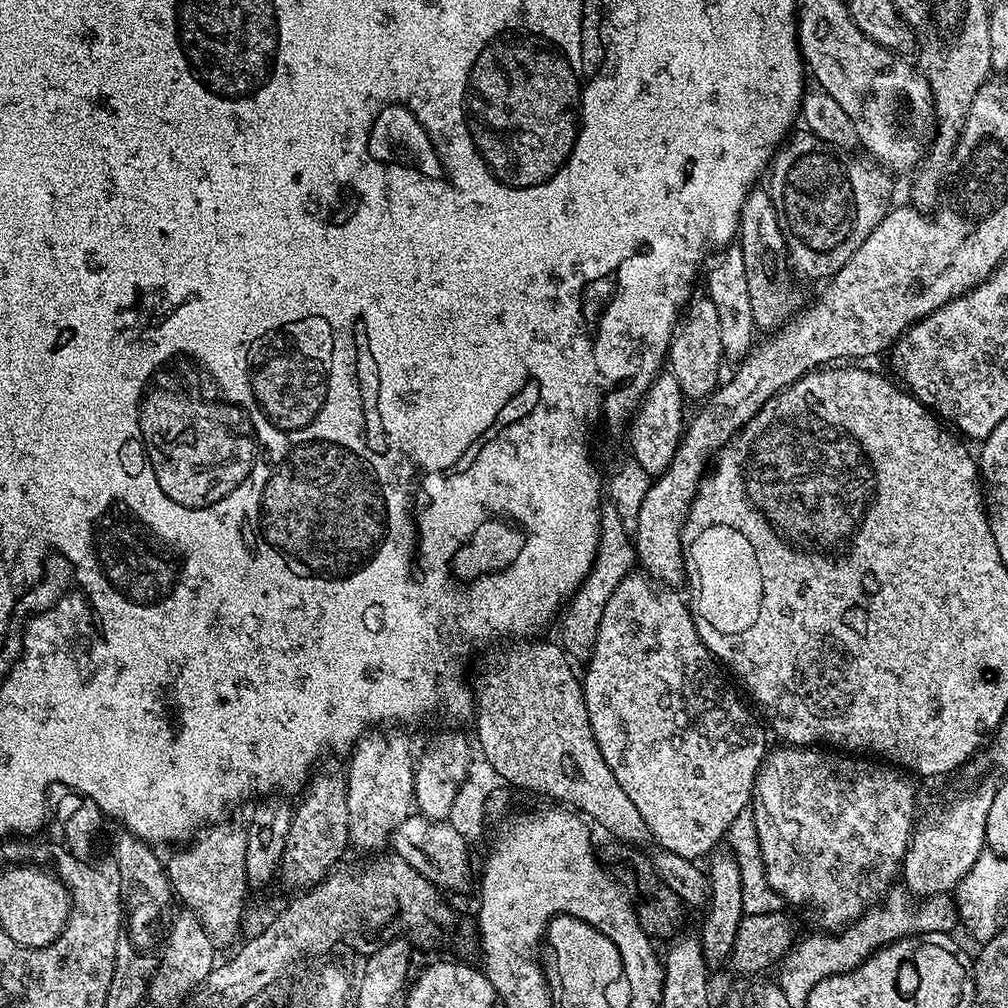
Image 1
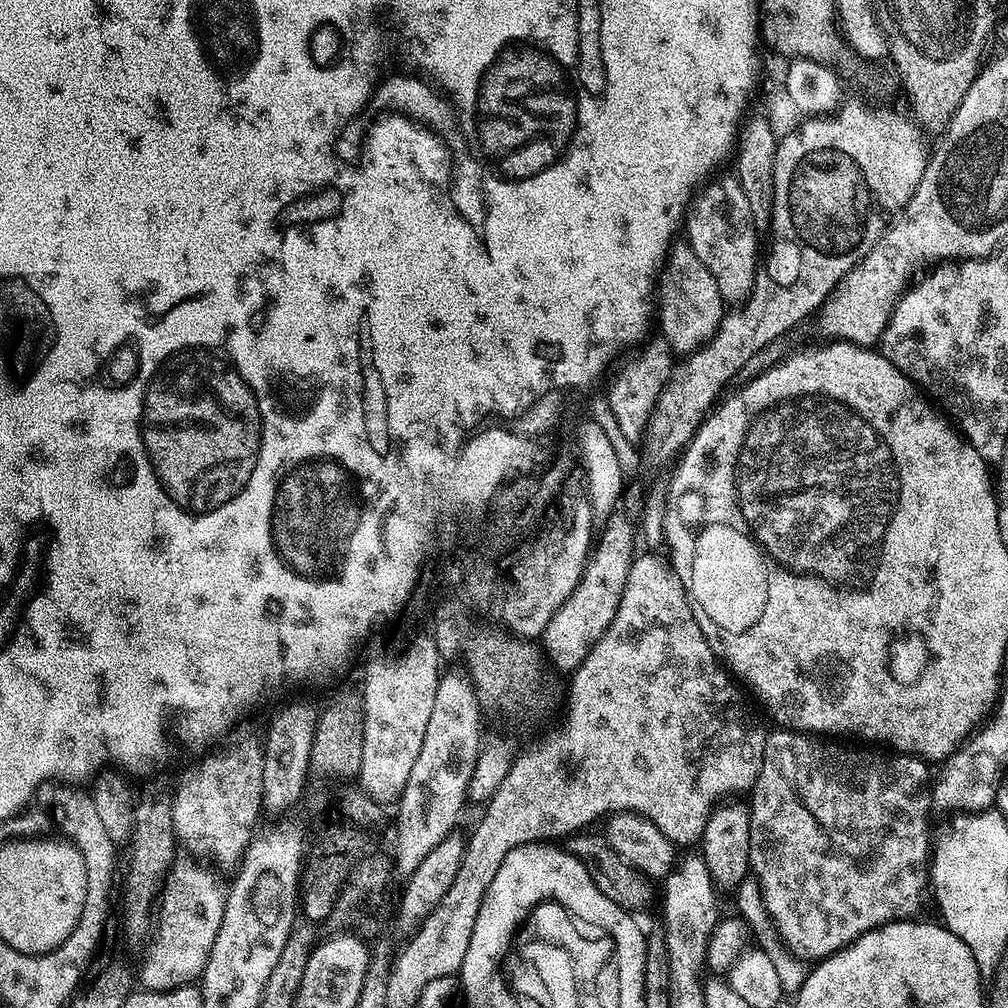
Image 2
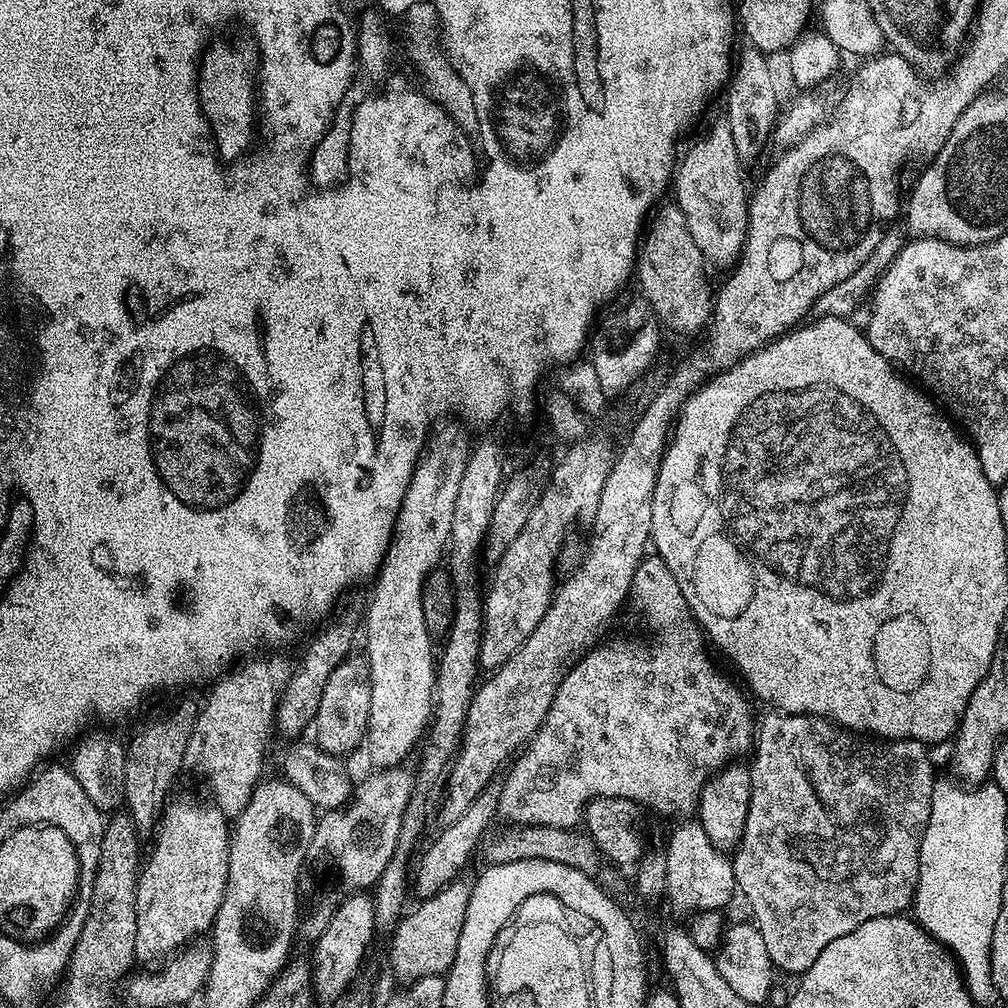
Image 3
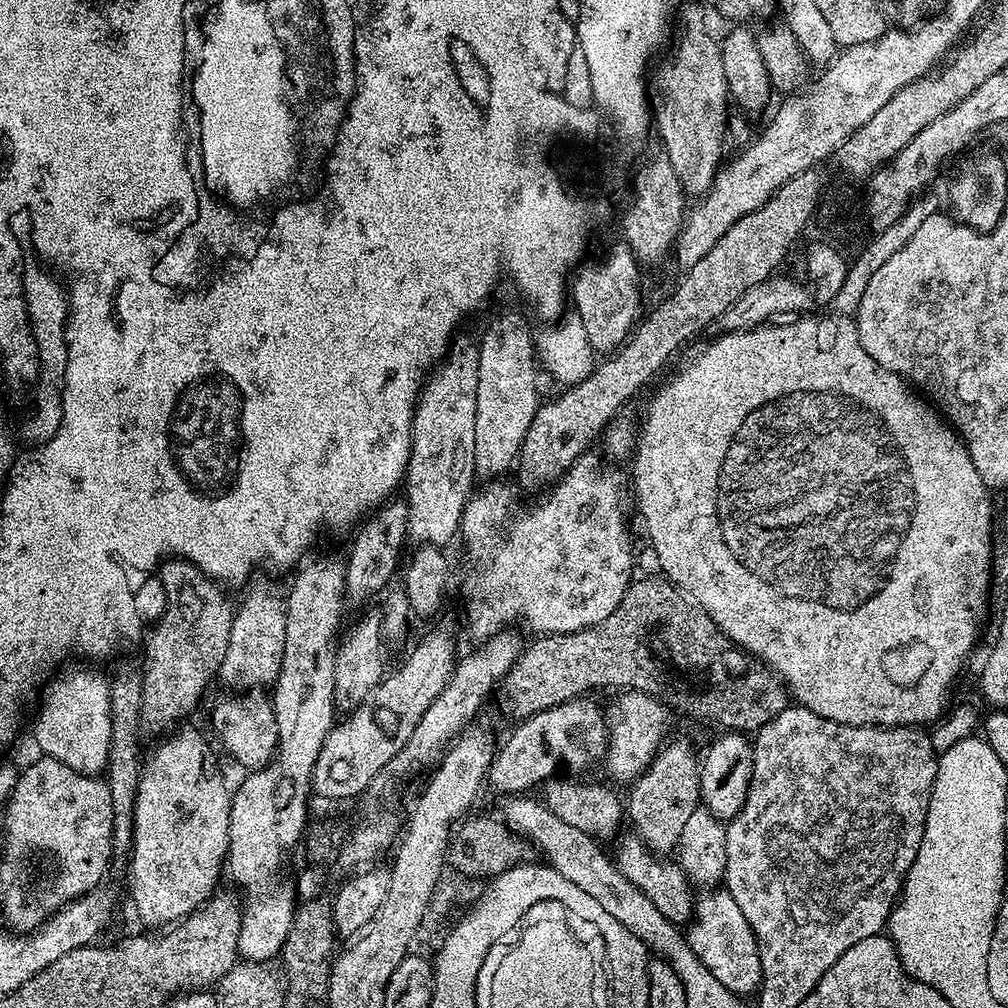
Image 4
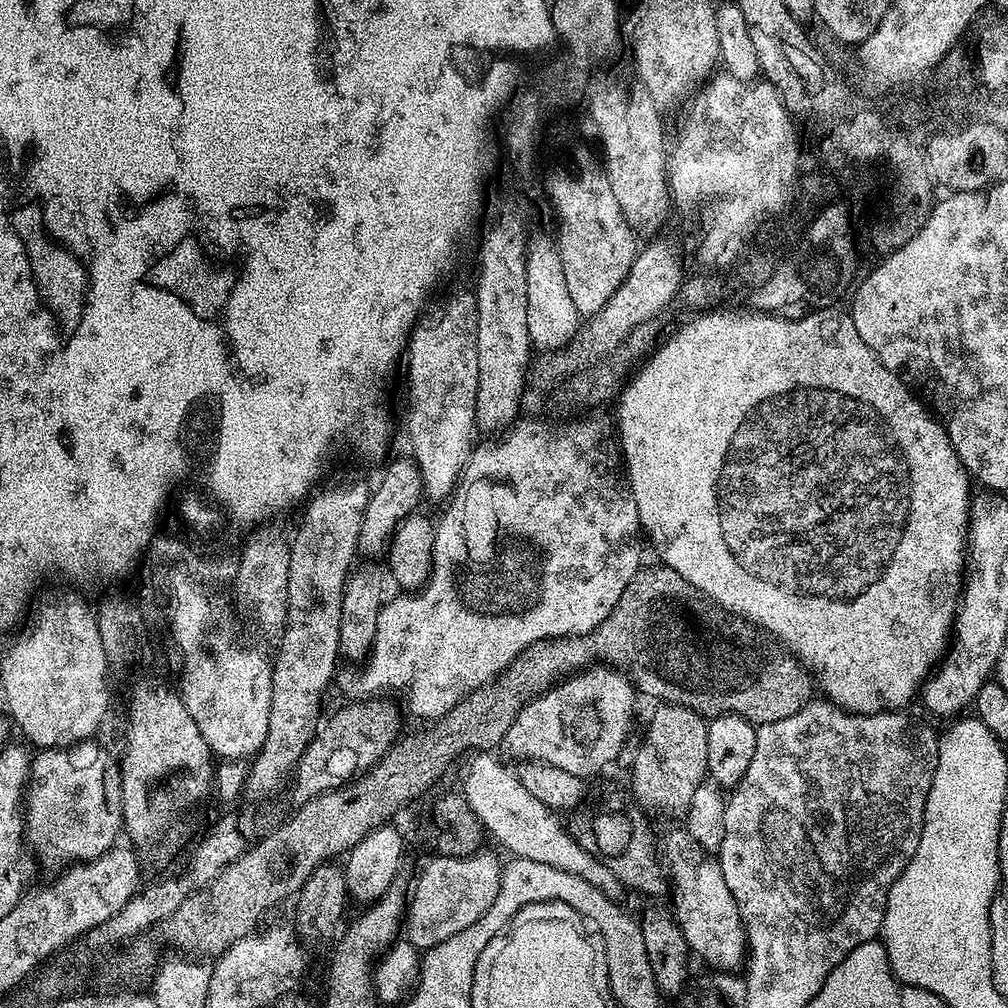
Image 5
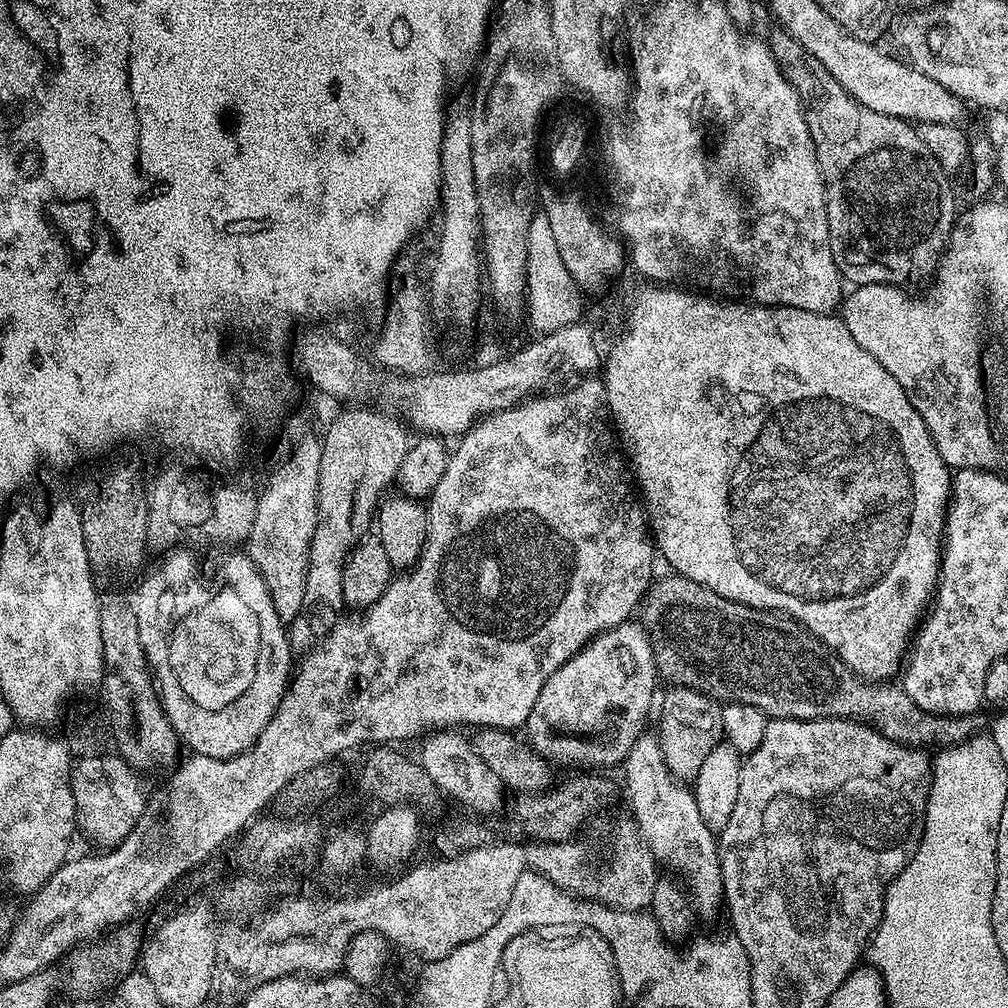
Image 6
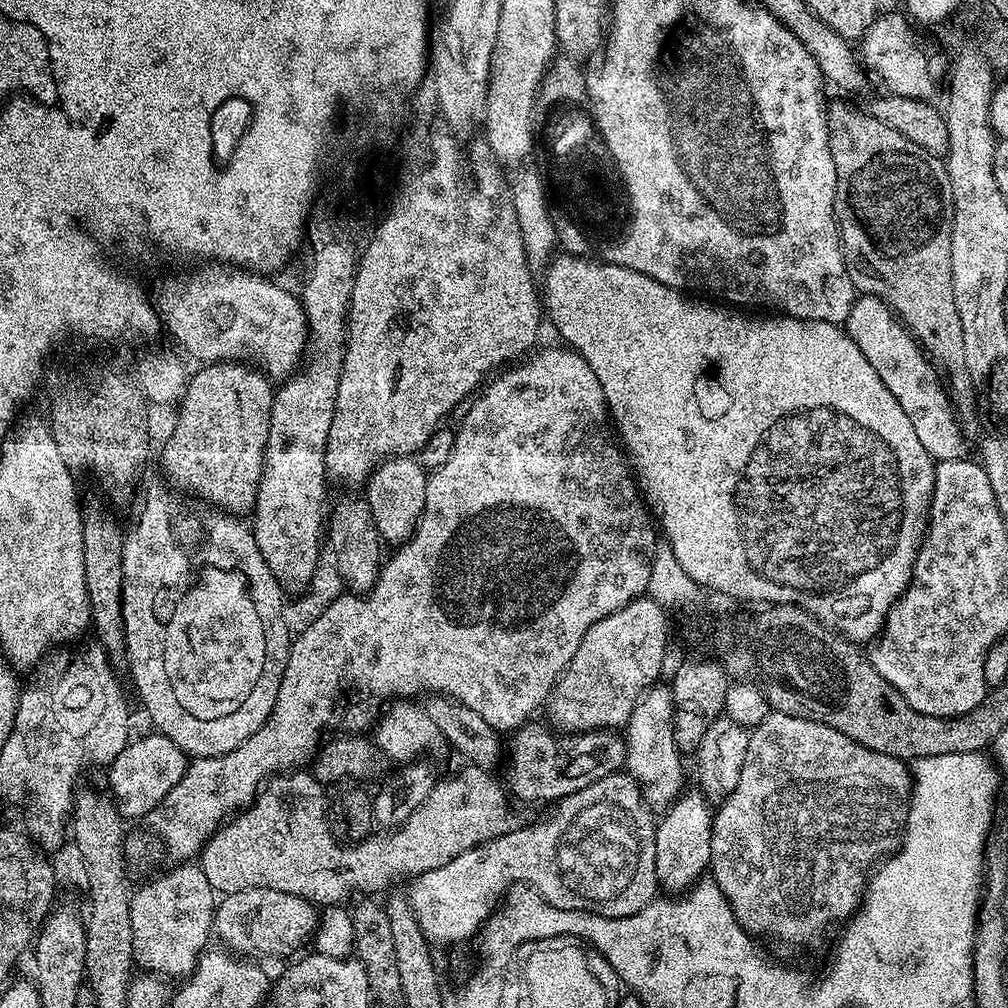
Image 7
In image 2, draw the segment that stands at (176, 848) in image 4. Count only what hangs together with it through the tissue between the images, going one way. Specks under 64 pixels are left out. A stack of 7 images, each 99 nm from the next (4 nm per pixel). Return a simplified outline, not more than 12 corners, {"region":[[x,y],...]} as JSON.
{"region":[[173,863],[139,987],[199,981],[222,926],[225,889]]}

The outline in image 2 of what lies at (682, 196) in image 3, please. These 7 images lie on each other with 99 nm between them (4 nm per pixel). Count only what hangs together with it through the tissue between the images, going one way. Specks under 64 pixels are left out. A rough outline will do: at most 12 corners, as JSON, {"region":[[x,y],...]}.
{"region":[[712,184],[689,205],[684,234],[734,306],[756,285],[757,233]]}

